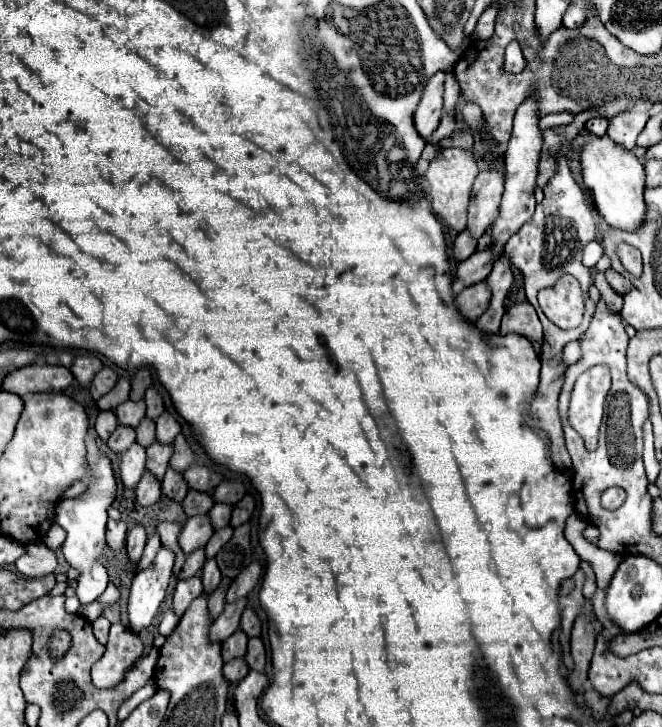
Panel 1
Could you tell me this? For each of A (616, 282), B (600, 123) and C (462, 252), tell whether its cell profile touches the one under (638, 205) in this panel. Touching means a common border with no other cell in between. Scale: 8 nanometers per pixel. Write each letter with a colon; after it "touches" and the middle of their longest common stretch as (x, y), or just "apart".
A: apart
B: touches (598, 135)
C: apart

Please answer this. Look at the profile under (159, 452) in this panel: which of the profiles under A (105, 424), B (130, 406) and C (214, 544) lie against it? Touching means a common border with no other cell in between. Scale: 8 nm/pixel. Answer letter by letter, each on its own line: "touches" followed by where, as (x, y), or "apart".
A: apart
B: apart
C: apart

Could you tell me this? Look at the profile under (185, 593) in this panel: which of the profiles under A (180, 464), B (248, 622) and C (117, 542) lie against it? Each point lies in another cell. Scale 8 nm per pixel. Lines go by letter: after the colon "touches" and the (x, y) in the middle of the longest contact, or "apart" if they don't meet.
A: apart
B: apart
C: apart

